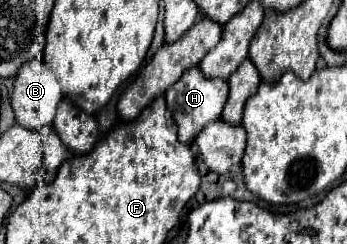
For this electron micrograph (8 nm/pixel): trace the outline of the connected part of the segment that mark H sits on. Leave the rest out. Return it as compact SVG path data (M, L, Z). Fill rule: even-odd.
M189 68L175 84L165 92L165 100L169 104L169 110L173 112L173 120L179 128L179 140L183 144L191 144L197 138L197 132L209 122L215 122L221 118L223 106L227 102L227 80L211 80L201 74L201 70Z

